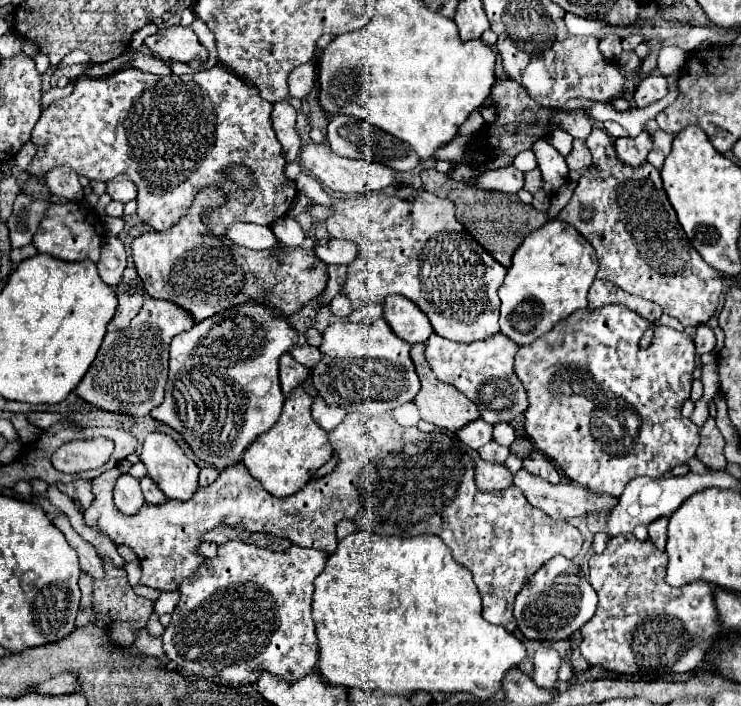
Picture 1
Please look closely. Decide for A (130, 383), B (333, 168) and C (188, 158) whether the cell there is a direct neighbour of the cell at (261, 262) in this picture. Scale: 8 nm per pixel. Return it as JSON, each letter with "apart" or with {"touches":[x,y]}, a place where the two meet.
{"A":{"touches":[176,304]},"B":"apart","C":{"touches":[187,210]}}

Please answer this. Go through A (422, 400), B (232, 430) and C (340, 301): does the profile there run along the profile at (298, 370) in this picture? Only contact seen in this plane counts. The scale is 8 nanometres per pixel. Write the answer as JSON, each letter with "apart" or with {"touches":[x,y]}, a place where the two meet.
{"A":"apart","B":{"touches":[278,373]},"C":"apart"}

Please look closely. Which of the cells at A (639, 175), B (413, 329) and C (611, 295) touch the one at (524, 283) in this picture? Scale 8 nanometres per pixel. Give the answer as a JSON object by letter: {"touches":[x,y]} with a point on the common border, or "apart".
{"A":{"touches":[585,239]},"B":"apart","C":{"touches":[588,291]}}

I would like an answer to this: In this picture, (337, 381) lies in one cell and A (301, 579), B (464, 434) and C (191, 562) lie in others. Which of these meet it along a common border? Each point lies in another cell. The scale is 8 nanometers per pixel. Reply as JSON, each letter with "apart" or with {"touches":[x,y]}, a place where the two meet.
{"A":"apart","B":"apart","C":{"touches":[367,414]}}

